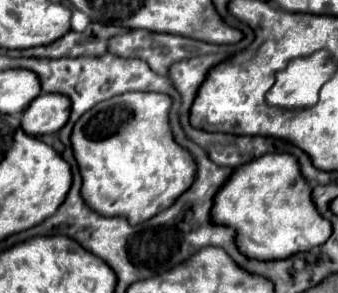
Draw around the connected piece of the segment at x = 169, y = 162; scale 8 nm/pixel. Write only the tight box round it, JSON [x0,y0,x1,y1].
[71,92,197,226]

